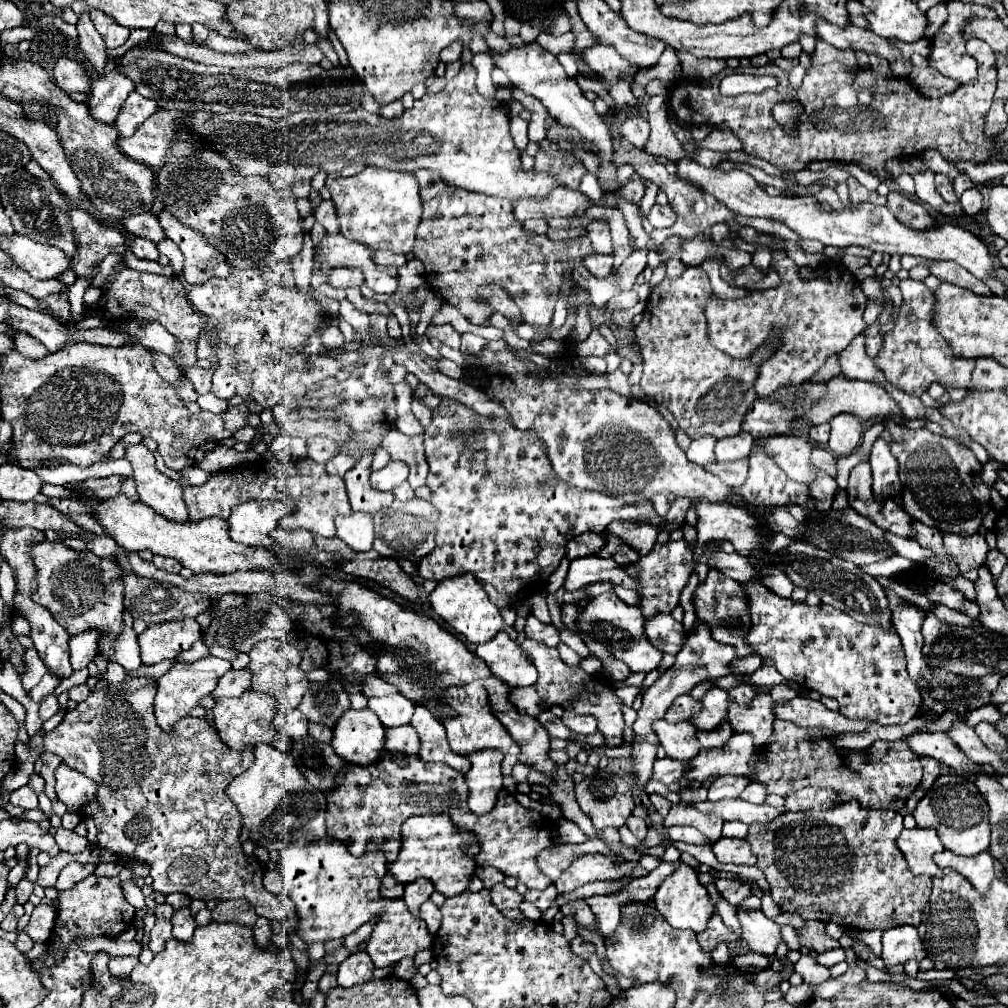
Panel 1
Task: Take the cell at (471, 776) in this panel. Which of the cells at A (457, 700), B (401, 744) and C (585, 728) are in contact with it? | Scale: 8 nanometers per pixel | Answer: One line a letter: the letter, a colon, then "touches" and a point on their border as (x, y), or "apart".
A: touches (501, 760)
B: apart
C: apart

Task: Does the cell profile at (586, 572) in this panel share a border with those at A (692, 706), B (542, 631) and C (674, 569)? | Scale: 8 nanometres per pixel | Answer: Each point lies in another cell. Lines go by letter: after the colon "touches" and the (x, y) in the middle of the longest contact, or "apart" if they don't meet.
A: apart
B: apart
C: touches (635, 575)

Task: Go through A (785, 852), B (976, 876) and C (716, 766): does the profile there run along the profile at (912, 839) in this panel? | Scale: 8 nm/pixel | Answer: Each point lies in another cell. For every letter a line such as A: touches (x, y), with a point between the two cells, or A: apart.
A: touches (906, 861)
B: touches (935, 862)
C: apart

